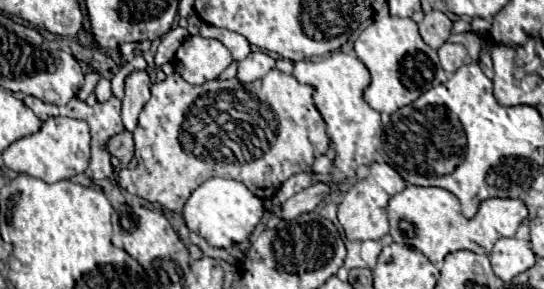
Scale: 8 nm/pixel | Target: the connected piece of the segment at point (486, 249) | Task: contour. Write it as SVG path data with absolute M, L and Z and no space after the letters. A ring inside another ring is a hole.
M406 185L404 191L396 193L388 201L388 221L390 221L390 235L396 243L410 245L418 251L422 251L434 265L438 265L448 253L468 249L474 253L490 253L494 243L502 237L514 237L518 225L528 217L528 209L520 199L486 199L474 219L466 219L460 211L460 201L448 193L446 189L440 187L416 187L416 185Z

